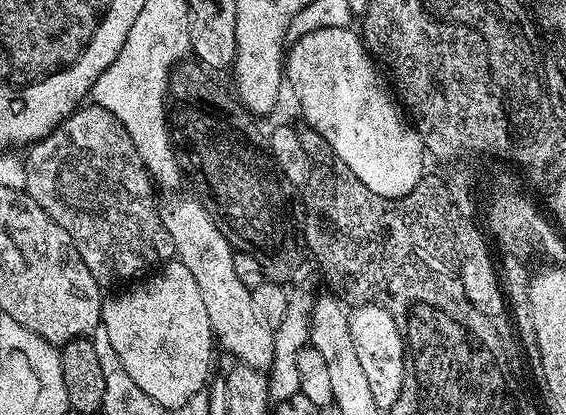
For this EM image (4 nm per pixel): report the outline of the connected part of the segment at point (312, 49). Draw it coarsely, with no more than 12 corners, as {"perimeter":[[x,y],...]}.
{"perimeter":[[358,32],[294,38],[302,120],[371,193],[398,199],[425,144]]}

